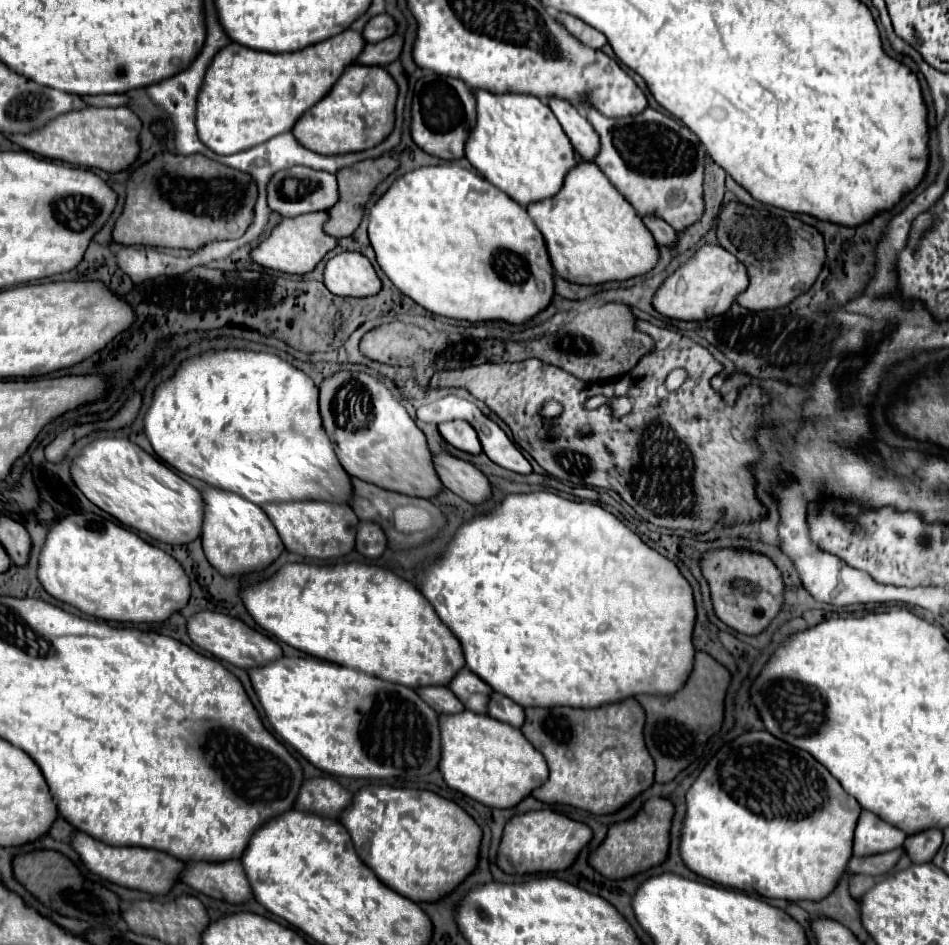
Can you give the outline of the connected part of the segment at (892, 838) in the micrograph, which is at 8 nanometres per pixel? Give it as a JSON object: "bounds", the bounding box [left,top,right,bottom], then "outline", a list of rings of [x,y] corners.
{"bounds":[855,811,905,857],"outline":[[[863,811],[855,829],[855,857],[887,853],[903,845],[905,833],[877,815]]]}

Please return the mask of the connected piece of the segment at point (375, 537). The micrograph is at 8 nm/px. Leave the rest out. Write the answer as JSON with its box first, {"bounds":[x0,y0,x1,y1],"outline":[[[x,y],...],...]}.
{"bounds":[357,523,387,559],"outline":[[[359,523],[359,531],[357,531],[357,551],[367,557],[367,559],[377,559],[383,555],[387,547],[387,539],[385,533],[379,525],[375,523]]]}

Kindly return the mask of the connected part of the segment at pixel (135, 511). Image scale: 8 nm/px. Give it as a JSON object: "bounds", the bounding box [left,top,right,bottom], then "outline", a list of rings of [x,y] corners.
{"bounds":[71,439,201,545],"outline":[[[129,439],[93,441],[71,465],[71,477],[91,503],[119,519],[123,525],[137,529],[159,543],[185,545],[201,537],[201,493]]]}

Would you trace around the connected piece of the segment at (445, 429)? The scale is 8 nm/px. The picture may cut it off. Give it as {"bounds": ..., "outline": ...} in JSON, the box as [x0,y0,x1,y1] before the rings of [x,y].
{"bounds":[439,421,481,455],"outline":[[[467,421],[441,423],[439,425],[439,433],[455,449],[461,449],[461,451],[471,453],[471,455],[479,455],[481,453],[481,443],[477,439],[477,433],[475,433],[475,429]]]}

